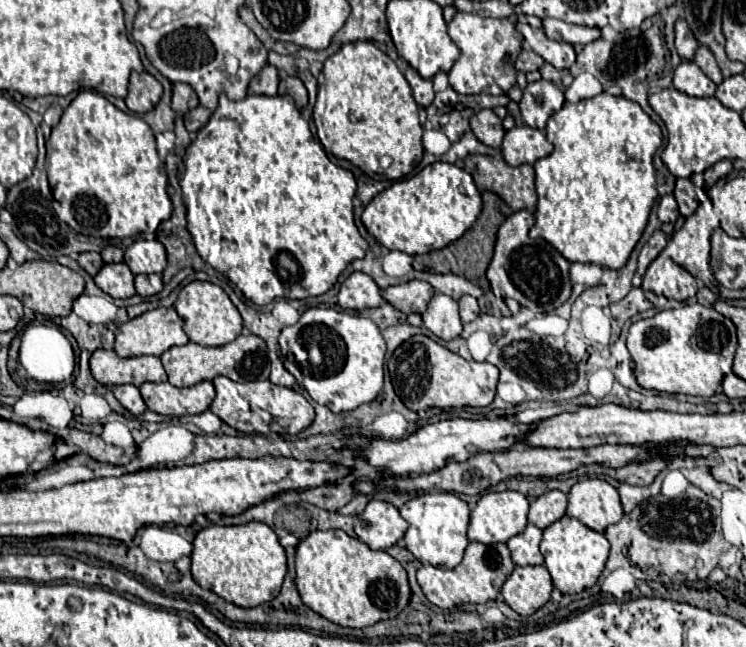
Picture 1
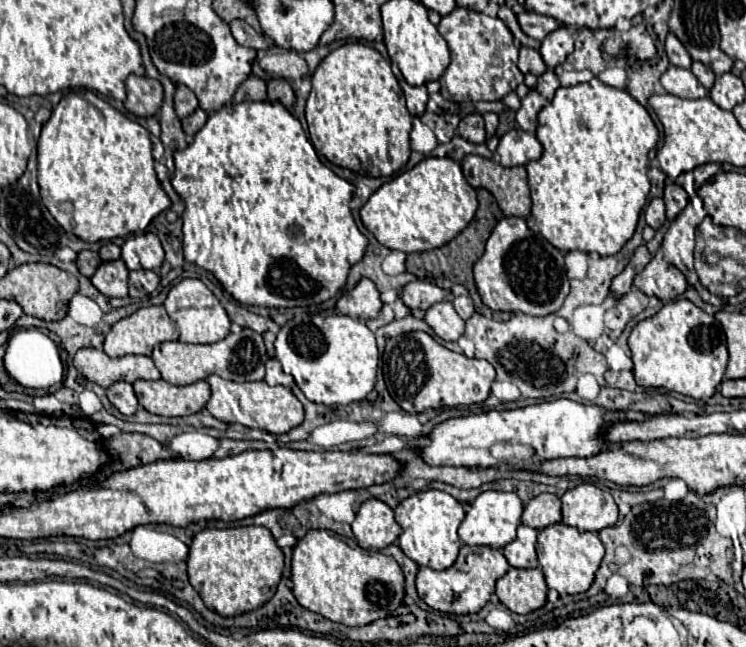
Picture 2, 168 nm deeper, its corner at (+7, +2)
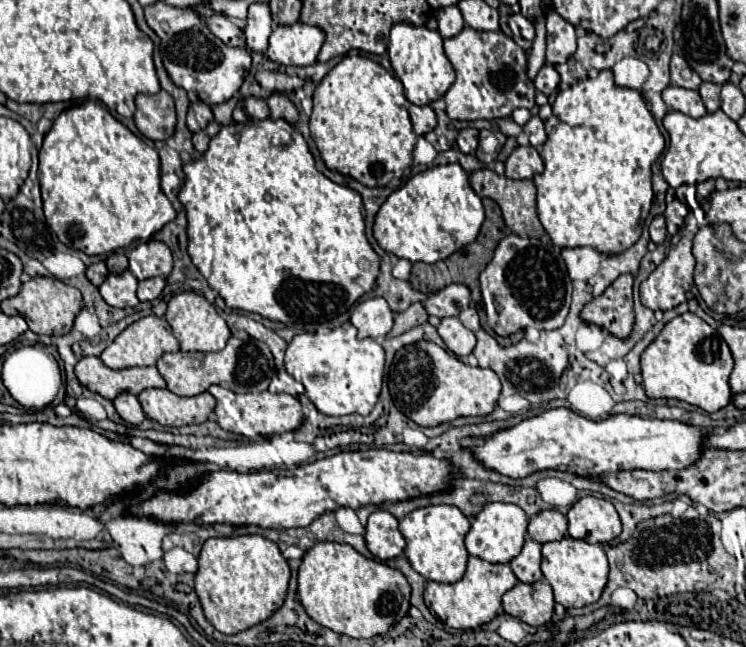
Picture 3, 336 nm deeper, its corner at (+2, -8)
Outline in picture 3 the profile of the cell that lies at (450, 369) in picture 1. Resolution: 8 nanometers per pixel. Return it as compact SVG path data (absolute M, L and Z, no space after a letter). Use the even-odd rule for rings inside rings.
M415 342L397 350L389 368L389 392L395 406L419 426L439 426L459 416L487 416L495 410L501 392L499 376L487 368L473 368L463 364L451 352L435 342ZM419 404L433 404L433 408L419 408Z

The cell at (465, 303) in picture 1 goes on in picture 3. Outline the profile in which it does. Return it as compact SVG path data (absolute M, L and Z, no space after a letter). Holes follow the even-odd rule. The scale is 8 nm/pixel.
M471 306L471 308L467 308L467 310L463 310L461 314L459 314L459 320L463 322L463 326L465 328L469 328L471 332L477 332L481 326L479 326L479 316L477 316L477 310Z

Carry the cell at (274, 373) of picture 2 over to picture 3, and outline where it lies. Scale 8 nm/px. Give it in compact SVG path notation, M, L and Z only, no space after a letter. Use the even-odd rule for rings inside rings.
M285 369L278 370L271 379L268 390L271 393L288 393L292 396L299 396L305 393L304 386L294 380Z

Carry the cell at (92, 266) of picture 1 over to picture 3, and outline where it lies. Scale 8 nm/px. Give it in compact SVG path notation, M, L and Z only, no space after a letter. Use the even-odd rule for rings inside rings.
M95 262L95 264L91 264L91 266L87 268L87 278L89 278L91 284L95 284L95 286L101 286L107 274L109 274L109 272L107 272L105 262Z

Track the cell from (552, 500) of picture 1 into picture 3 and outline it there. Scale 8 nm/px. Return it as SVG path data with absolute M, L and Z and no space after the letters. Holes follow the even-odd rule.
M543 510L529 520L529 538L545 544L567 536L567 518L559 510Z

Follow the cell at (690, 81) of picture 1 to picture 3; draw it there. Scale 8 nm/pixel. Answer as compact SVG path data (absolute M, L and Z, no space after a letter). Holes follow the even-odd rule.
M667 86L667 90L663 90L663 102L669 106L669 110L683 112L691 118L701 118L707 114L703 100L699 98L699 92L695 90Z

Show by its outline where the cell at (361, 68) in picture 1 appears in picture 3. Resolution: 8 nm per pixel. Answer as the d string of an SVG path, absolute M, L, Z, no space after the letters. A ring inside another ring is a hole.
M359 54L345 56L313 92L309 130L325 166L369 188L399 180L413 162L417 142L407 104L403 84L381 64Z

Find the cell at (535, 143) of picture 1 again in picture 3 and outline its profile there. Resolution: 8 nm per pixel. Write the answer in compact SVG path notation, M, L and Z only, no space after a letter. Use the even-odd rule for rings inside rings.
M517 146L505 162L505 176L513 180L533 178L543 170L543 160L533 146Z

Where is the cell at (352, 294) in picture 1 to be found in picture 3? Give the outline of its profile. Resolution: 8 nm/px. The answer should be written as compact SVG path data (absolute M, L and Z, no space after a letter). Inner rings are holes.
M369 298L355 306L351 324L359 330L359 338L379 338L391 332L393 312L383 298Z

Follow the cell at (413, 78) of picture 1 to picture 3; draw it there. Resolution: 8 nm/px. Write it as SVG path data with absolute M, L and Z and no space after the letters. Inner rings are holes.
M411 104L409 106L409 116L411 116L411 122L413 122L413 130L417 136L425 136L427 132L431 132L437 124L435 120L435 112L431 106L415 106Z

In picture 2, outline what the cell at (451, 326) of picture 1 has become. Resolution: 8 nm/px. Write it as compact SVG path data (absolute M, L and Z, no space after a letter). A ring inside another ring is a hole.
M438 302L426 310L424 322L442 340L458 340L464 334L464 320L456 314L450 302Z

